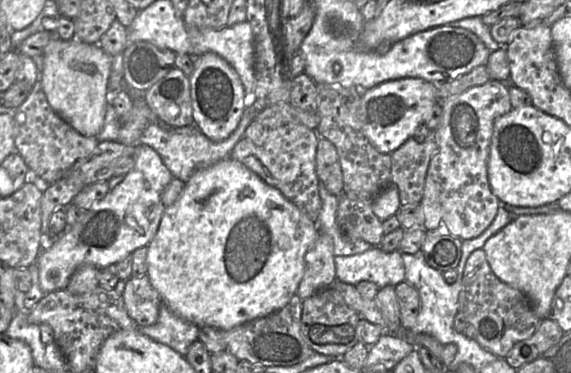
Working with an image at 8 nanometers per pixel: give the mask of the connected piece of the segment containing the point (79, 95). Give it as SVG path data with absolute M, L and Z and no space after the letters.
M74 38L53 39L44 49L39 80L53 110L78 133L97 137L100 133L109 96L109 78L113 58L99 44Z

